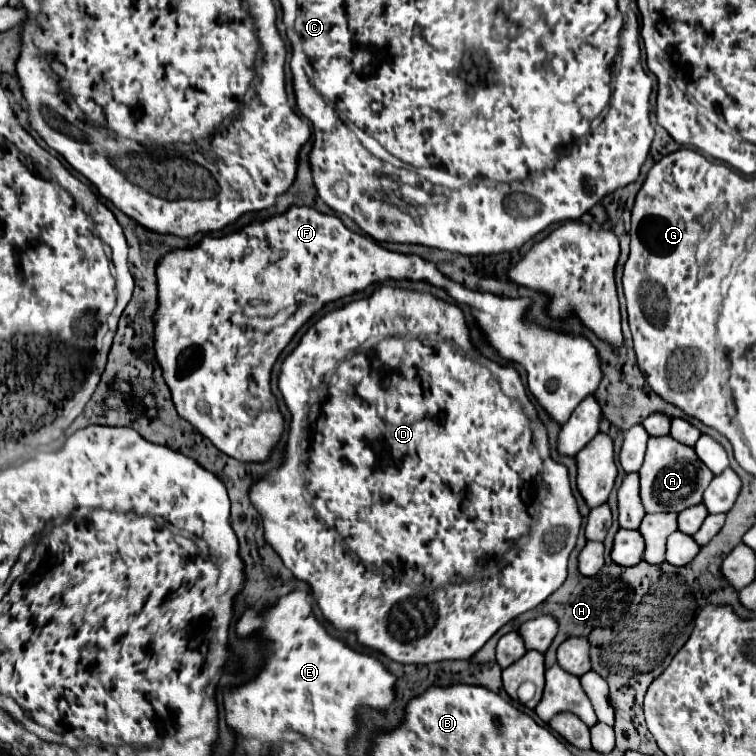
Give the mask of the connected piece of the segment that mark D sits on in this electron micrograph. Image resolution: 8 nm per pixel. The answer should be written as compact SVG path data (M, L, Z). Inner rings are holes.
M379 287L379 289L377 289L377 291L375 291L375 293L373 293L373 295L371 295L371 297L367 297L367 299L359 299L359 301L351 301L351 303L349 303L349 305L345 305L345 307L341 307L341 309L335 309L335 311L331 311L331 313L327 313L327 315L325 315L325 317L321 317L321 319L319 319L319 321L317 321L317 323L315 323L315 325L313 325L313 327L311 327L311 329L309 329L309 331L307 331L307 333L305 333L305 335L303 335L303 337L301 337L301 341L299 341L299 345L297 345L297 347L295 347L295 349L293 349L293 353L291 353L291 355L289 355L289 357L287 357L287 359L285 359L285 361L283 361L283 367L281 367L281 375L279 375L279 389L281 389L281 393L283 393L283 399L285 399L285 403L287 403L287 407L289 407L289 411L291 411L291 417L292 417L292 418L291 418L291 431L289 431L289 443L287 443L287 459L285 459L285 463L283 463L283 465L281 465L281 467L279 467L279 469L275 469L275 471L271 471L271 475L269 475L269 477L267 477L267 479L261 479L261 481L257 481L257 483L253 483L253 487L251 487L251 493L249 493L249 495L251 495L251 503L253 503L253 507L255 507L255 509L257 509L257 511L259 511L259 515L261 515L261 519L263 519L263 527L265 527L265 539L267 539L267 541L269 541L269 545L271 545L271 547L273 547L273 549L275 549L275 551L277 551L277 555L279 555L279 557L281 557L281 559L283 559L283 563L285 563L285 567L287 567L287 569L289 569L289 571L291 571L291 573L293 573L293 575L295 575L295 577L297 577L297 579L303 579L303 581L307 581L307 583L309 583L309 585L311 585L311 589L313 589L313 597L315 597L315 599L317 599L317 603L319 603L319 607L321 607L321 611L323 611L323 615L325 615L325 619L327 619L327 621L331 621L331 623L333 623L333 625L335 625L335 627L337 627L337 629L341 629L341 631L345 631L345 629L351 629L351 631L355 631L355 633L357 633L357 641L359 641L359 643L361 643L361 645L365 645L365 647L371 647L371 649L375 649L375 651L381 651L381 653L383 653L383 655L387 655L387 657L389 657L389 659L393 659L393 661L397 661L397 663L421 663L421 665L427 665L427 663L435 663L435 661L449 661L449 659L469 659L469 657L471 657L471 655L473 655L473 653L477 653L477 651L479 651L479 649L481 649L481 647L483 647L483 645L485 645L485 643L487 643L487 641L489 641L489 639L491 639L491 637L493 637L493 635L495 635L495 633L497 633L497 631L499 631L499 629L501 629L501 627L503 627L503 625L505 625L505 623L509 623L509 621L511 621L511 619L515 619L515 617L517 617L517 615L521 615L521 613L525 613L525 611L529 611L529 609L533 609L533 607L537 607L537 605L539 605L539 603L543 603L543 601L545 601L545 599L547 599L547 597L549 597L549 595L551 595L551 593L555 593L555 591L557 591L557 589L559 589L559 587L561 587L561 585L563 585L563 581L565 581L565 577L567 577L567 559L569 559L569 553L571 553L571 551L573 551L573 547L575 547L575 541L577 541L577 533L579 533L579 527L581 527L581 515L579 515L579 509L577 509L577 503L575 503L575 497L573 497L573 493L571 493L571 485L569 485L569 475L567 475L567 469L565 469L565 467L563 467L563 465L559 465L559 463L553 463L553 460L552 460L552 459L550 459L550 451L549 451L549 445L548 445L548 441L547 441L547 440L548 440L548 434L547 434L547 430L546 430L546 427L545 427L545 426L542 426L542 427L540 427L540 428L539 428L539 425L543 425L543 424L542 424L542 422L541 422L541 421L540 421L540 420L539 420L539 418L538 418L538 414L537 414L537 409L536 409L536 408L535 408L535 405L533 405L533 404L532 404L532 402L530 402L530 401L529 401L529 400L528 400L528 399L527 399L527 395L525 395L525 389L523 389L523 383L521 383L521 379L519 379L519 373L517 373L517 371L515 371L515 369L513 369L513 367L501 367L501 365L497 365L497 363L489 363L489 359L483 359L483 357L481 357L481 355L479 355L479 353L477 353L477 351L475 351L475 349L473 349L473 345L471 345L471 341L469 341L469 331L467 331L467 325L465 325L465 319L463 319L463 313L461 313L461 309L459 309L459 307L457 307L457 305L449 305L449 303L445 303L445 301L441 301L441 299L435 299L435 297L433 297L433 295L429 295L429 293L415 293L415 291L405 291L405 289L399 289L399 287ZM369 337L377 337L377 339L381 339L381 341L379 341L379 343L377 343L377 345L375 345L375 347L373 347L373 349L371 349L371 351L369 351L369 353L367 353L367 355L365 355L365 353L359 353L359 349L357 349L357 345L361 345L361 341L367 341L367 339L369 339ZM451 341L457 341L457 345L461 345L461 349L465 349L465 353L469 353L469 357L465 357L465 355L461 355L461 353L459 353L459 351L457 351L457 349L455 349L455 347L453 347L453 343L451 343ZM349 353L351 353L351 355L353 355L353 357L351 357L351 359L345 359L345 361L341 361L341 357L347 357L347 355L349 355ZM531 409L532 409L532 410L533 410L533 409L535 409L535 410L536 410L536 414L535 414L535 416L531 416L531 415L528 415L528 412L529 412L529 411L530 411L530 410L531 410ZM533 438L534 438L534 439L535 439L535 441L536 441L536 444L537 444L537 447L538 447L538 450L539 450L539 452L540 452L540 455L541 455L541 457L542 457L542 459L543 459L543 463L544 463L544 466L546 466L546 467L544 467L544 468L545 468L545 470L546 470L546 471L547 471L547 474L543 474L543 477L541 477L541 479L540 479L540 480L542 480L542 483L541 483L541 484L543 484L543 485L544 485L544 486L539 486L539 491L535 491L535 493L536 493L536 494L535 494L535 493L534 493L534 495L535 495L535 496L536 496L536 498L535 498L535 497L534 497L534 501L532 501L532 502L533 502L533 503L534 503L534 504L530 504L530 506L529 506L529 512L530 512L530 514L531 514L531 517L529 517L529 513L527 513L527 503L529 503L529 501L531 501L531 497L533 497L533 493L531 493L531 483L533 483L533 479L535 479L535 477L537 477L537 475L539 475L539 473L541 473L541 467L543 467L543 465L541 465L541 457L539 457L539 453L537 453L537 447L535 447L535 443L533 443ZM515 469L517 469L517 473L519 473L519 475L517 475L517 477L521 477L521 491L519 491L519 493L521 493L521 495L519 495L519 493L517 493L517 489L515 489Z

